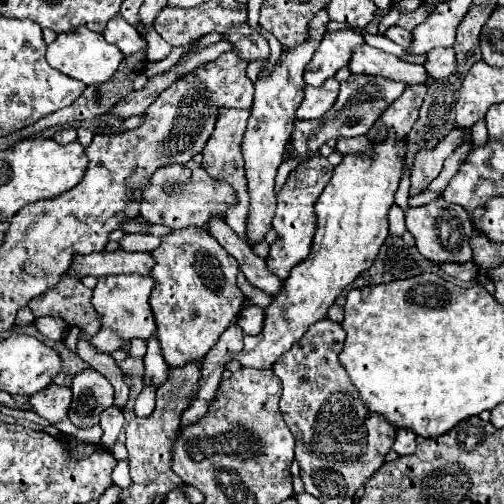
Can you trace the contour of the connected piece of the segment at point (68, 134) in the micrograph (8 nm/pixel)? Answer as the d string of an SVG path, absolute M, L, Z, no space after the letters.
M68 127L68 129L56 131L56 133L54 133L54 141L60 143L60 145L66 145L66 143L76 141L76 129L74 129L74 127Z

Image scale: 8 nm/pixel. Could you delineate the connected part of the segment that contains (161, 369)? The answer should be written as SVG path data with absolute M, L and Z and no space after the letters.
M152 335L148 339L148 353L144 357L146 363L146 373L144 373L144 383L152 381L156 387L160 383L164 383L164 379L168 377L168 363L162 359L162 347L158 343L158 339Z

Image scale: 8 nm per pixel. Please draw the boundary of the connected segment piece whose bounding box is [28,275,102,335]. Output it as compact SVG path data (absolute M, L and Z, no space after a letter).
M62 275L54 289L34 297L28 307L34 317L60 317L68 325L78 325L90 335L96 335L102 329L100 315L92 305L92 289L70 275Z

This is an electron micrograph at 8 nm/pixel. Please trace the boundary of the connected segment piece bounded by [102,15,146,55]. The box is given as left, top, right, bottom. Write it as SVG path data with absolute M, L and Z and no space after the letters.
M114 15L108 21L108 25L106 25L102 35L104 35L104 39L108 43L114 43L124 55L132 55L132 53L140 51L146 45L144 39L140 37L140 33L136 31L136 27L126 23L120 15Z

